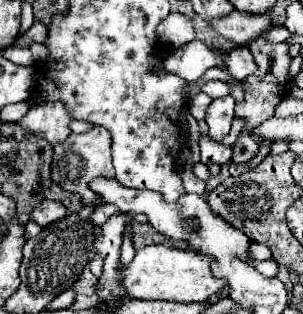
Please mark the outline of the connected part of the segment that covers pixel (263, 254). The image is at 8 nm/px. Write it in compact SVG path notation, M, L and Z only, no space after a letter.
M251 243L249 245L249 249L247 249L247 253L249 253L249 257L254 260L270 260L272 258L272 253L268 247L265 245L261 245L258 243Z

